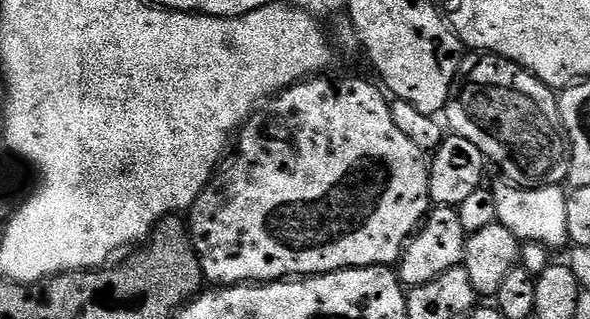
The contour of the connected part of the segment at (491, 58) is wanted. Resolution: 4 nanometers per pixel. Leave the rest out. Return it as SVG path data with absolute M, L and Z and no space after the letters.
M470 52L465 55L456 72L450 99L444 111L444 122L453 133L472 140L487 163L502 169L507 183L523 186L525 190L562 186L570 176L570 144L558 114L559 95L532 76L517 62L489 52Z

